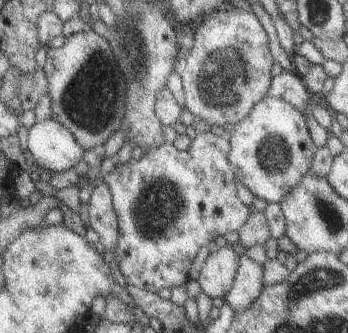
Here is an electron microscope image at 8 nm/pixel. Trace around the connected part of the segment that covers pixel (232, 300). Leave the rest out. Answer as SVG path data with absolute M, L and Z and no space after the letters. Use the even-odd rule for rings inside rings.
M240 254L232 285L229 287L228 293L224 295L223 302L233 312L242 311L258 297L264 286L261 279L262 266L247 256Z

